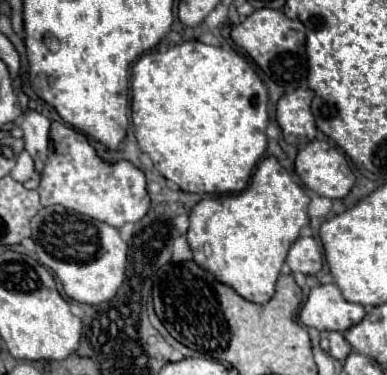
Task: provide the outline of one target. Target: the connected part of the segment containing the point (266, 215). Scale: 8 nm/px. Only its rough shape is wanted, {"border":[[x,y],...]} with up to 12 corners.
{"border":[[275,157],[189,213],[193,261],[267,303],[309,197]]}

